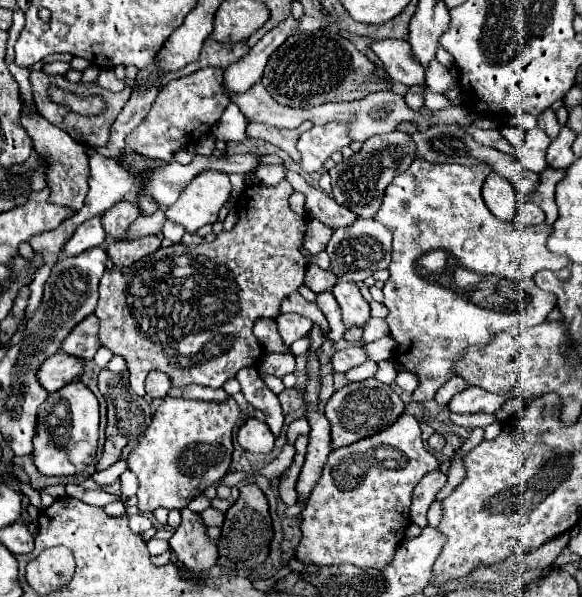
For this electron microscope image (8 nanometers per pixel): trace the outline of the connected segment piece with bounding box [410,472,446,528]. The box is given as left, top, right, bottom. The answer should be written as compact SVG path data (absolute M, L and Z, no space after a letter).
M434 472L434 474L428 474L414 490L414 498L412 498L412 508L410 508L410 518L416 526L420 528L426 528L428 526L428 520L426 520L426 512L430 508L430 504L434 502L436 494L444 488L444 486L436 486L436 484L442 484L446 480L446 476L442 476L440 472Z

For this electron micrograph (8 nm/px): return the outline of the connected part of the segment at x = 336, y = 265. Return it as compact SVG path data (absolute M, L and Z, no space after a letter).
M358 218L352 226L336 228L326 252L330 256L330 270L340 278L348 282L364 282L368 276L372 276L376 270L390 266L390 254L392 254L392 234L376 222L376 220L364 220Z

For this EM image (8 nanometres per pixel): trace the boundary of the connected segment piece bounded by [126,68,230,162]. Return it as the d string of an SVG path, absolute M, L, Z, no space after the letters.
M202 68L190 76L170 80L160 90L144 122L126 136L126 148L160 162L172 162L180 148L196 144L202 136L206 136L226 110L230 98L220 88L222 76L222 68Z

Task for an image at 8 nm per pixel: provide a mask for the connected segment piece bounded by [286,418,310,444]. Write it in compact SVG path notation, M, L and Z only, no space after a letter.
M300 418L300 420L294 420L294 422L288 426L288 434L286 434L286 436L288 436L288 442L294 444L300 434L308 434L308 432L310 432L308 422L306 422L304 418Z

